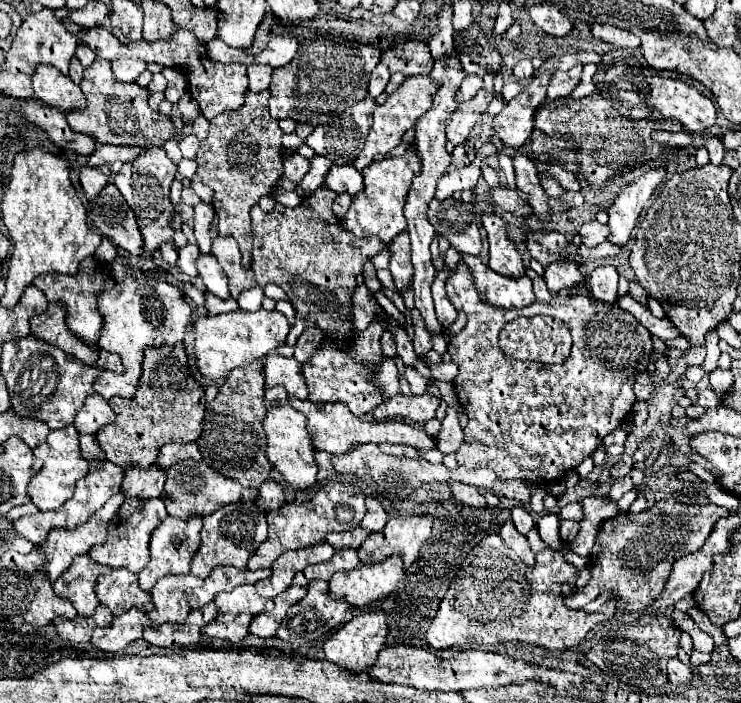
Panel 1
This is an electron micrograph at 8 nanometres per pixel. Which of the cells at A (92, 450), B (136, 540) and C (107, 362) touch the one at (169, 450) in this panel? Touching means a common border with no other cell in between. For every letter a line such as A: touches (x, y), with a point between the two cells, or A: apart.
A: apart
B: apart
C: apart

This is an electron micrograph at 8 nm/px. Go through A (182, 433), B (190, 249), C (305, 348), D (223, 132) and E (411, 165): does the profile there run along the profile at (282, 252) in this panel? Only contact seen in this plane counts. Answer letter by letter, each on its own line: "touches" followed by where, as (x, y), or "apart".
A: apart
B: apart
C: touches (313, 327)
D: touches (251, 233)
E: touches (361, 237)

